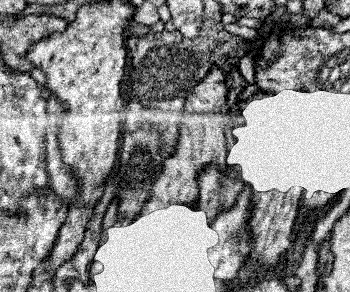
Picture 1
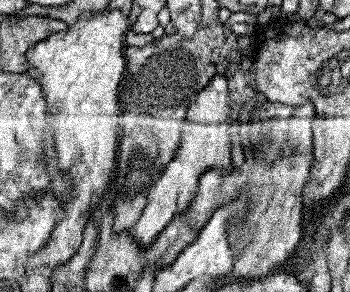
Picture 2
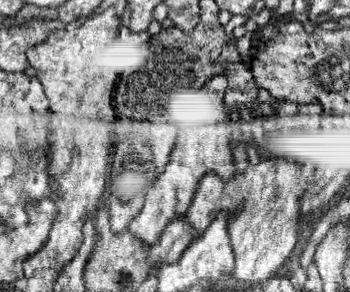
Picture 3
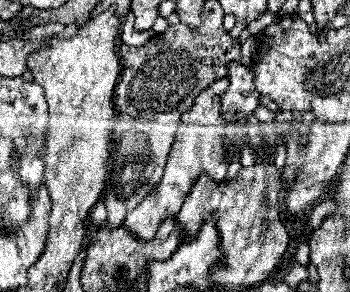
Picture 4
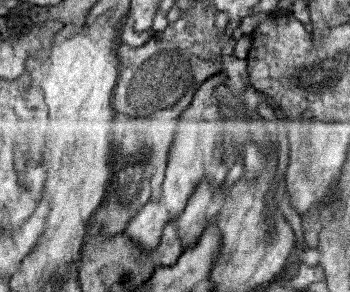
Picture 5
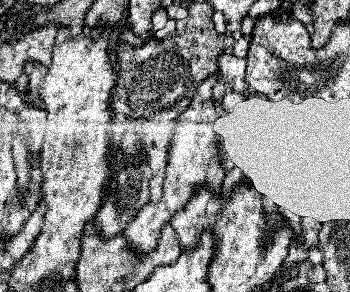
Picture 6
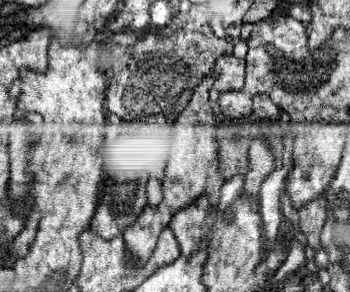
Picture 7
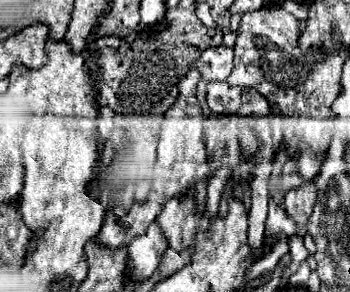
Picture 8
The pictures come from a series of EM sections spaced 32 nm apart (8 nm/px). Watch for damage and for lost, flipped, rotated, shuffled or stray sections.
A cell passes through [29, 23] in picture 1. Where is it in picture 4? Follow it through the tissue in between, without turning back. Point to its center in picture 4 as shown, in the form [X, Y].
[8, 56]

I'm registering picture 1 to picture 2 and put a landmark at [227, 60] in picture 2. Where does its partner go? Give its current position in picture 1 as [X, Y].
[226, 58]

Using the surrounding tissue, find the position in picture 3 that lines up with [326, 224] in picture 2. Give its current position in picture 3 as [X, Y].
[322, 229]

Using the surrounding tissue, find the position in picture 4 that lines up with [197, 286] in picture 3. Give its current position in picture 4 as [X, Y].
[191, 286]

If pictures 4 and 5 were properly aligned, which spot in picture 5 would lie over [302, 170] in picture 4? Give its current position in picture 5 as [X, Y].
[307, 170]

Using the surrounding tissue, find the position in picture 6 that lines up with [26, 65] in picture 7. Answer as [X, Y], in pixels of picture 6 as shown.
[31, 64]

